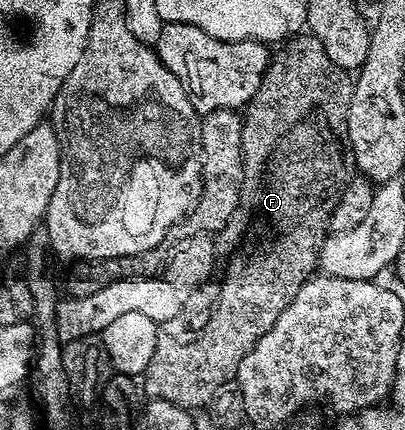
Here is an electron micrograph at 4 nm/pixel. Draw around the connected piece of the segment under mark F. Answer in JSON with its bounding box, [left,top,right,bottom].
[141,34,356,410]

